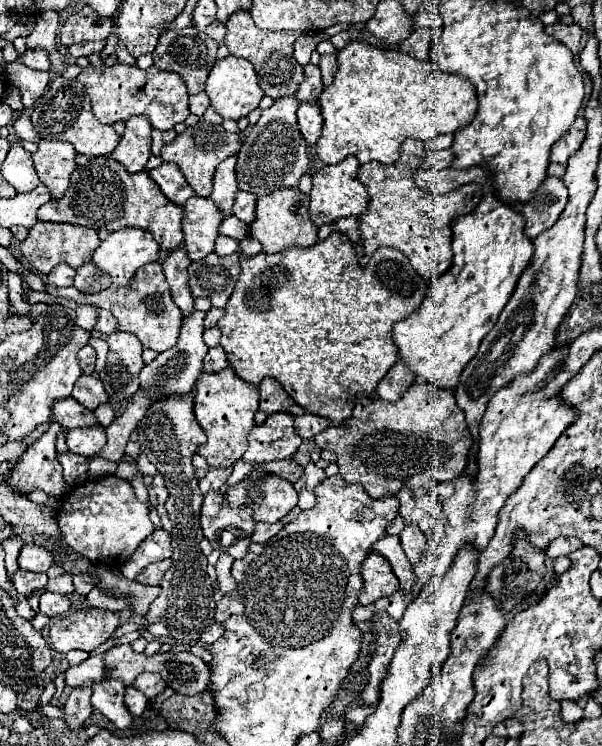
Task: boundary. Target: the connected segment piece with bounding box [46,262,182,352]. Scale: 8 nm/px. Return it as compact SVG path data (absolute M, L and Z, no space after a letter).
M160 262L140 266L128 286L112 284L110 288L106 288L106 290L102 290L98 294L92 294L92 296L79 292L74 286L57 288L46 284L46 292L56 297L73 300L78 305L94 304L94 306L100 306L104 310L110 310L114 314L114 318L118 320L120 330L136 334L144 348L164 352L164 350L170 350L172 346L176 346L176 342L178 342L180 324L182 324L182 312L172 302L170 286L168 286L168 282L164 278L164 270L162 270Z

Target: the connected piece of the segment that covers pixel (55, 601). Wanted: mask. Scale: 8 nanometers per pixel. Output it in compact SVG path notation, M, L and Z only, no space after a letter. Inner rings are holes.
M44 592L40 596L40 612L44 616L62 616L70 610L70 600L64 596L64 594L56 594L56 592Z

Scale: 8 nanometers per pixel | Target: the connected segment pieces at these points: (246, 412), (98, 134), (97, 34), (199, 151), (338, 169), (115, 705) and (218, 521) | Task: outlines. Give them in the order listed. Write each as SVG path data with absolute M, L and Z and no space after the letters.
M228 366L220 372L202 372L194 388L194 414L198 424L208 436L208 442L200 446L200 456L208 460L210 466L230 468L248 448L248 434L254 428L254 414L258 410L258 388L244 382Z
M58 76L46 86L46 92L40 96L32 110L32 124L36 132L42 138L48 140L66 140L72 142L78 154L84 156L102 156L102 154L112 154L120 142L120 136L116 130L108 124L102 124L96 120L92 114L92 104L88 98L88 92L78 80L66 80Z
M84 6L76 14L68 16L68 20L60 28L60 42L64 46L72 46L84 40L106 40L112 28L112 20L100 16L90 6Z
M204 118L198 120L196 126L188 126L182 134L178 134L174 138L174 142L166 144L162 148L162 160L164 162L174 162L180 166L186 182L192 186L192 190L196 192L196 196L210 196L212 192L212 174L216 170L216 166L236 154L240 150L240 136L226 132L224 128L214 128L214 124L206 122Z
M348 156L346 160L334 164L334 166L324 166L312 176L312 192L310 192L310 218L312 222L320 228L324 224L332 224L340 218L348 216L362 216L368 210L368 190L358 178L358 160L354 156Z
M110 678L94 684L92 694L92 708L104 714L120 730L126 730L132 724L132 716L124 706L124 692L126 692L124 682Z
M206 494L200 522L204 536L216 550L226 548L224 552L232 558L244 558L256 526L252 510L230 508L224 494Z

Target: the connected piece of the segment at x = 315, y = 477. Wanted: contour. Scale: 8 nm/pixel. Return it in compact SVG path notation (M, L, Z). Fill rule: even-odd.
M310 462L310 464L304 468L304 476L306 476L306 488L308 488L308 490L314 490L314 486L326 478L324 470L320 470L318 466L314 466L314 462Z

